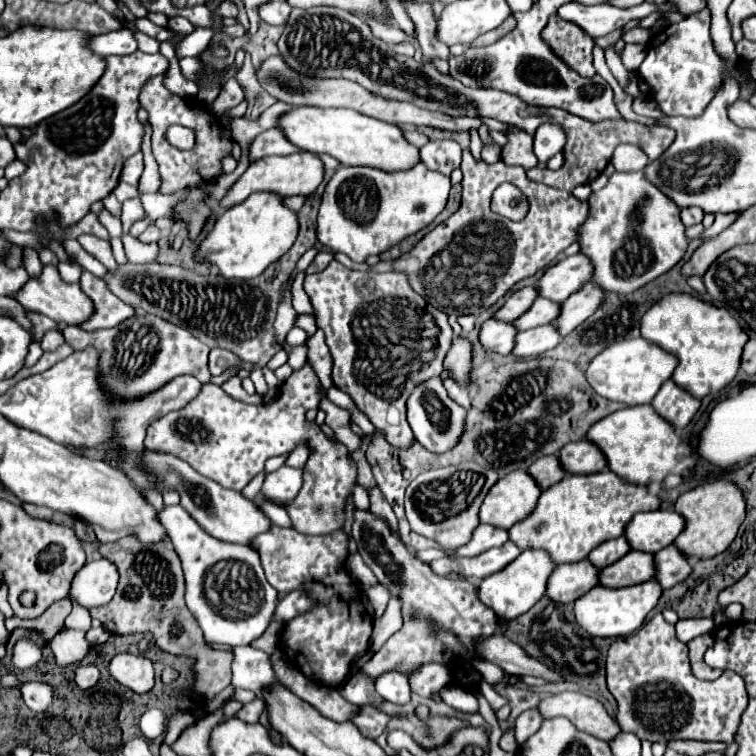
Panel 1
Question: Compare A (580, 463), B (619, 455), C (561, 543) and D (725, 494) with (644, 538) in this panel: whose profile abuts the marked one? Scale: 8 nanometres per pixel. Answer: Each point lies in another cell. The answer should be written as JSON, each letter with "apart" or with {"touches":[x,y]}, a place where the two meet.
{"A":"apart","B":"apart","C":{"touches":[634,515]},"D":{"touches":[685,523]}}

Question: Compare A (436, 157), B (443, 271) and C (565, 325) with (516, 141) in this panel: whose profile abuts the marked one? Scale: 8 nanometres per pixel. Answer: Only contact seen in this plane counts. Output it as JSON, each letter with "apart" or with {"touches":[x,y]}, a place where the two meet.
{"A":"apart","B":{"touches":[513,165]},"C":"apart"}

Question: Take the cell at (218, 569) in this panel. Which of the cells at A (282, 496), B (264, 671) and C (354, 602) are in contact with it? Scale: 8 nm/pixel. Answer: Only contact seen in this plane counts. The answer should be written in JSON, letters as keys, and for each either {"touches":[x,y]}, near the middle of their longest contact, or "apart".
{"A":"apart","B":{"touches":[241,645]},"C":{"touches":[264,572]}}

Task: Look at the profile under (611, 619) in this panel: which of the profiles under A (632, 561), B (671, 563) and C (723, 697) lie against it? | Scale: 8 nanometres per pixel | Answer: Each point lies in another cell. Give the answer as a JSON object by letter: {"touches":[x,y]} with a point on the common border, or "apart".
{"A":{"touches":[625,585]},"B":{"touches":[659,583]},"C":{"touches":[629,633]}}

